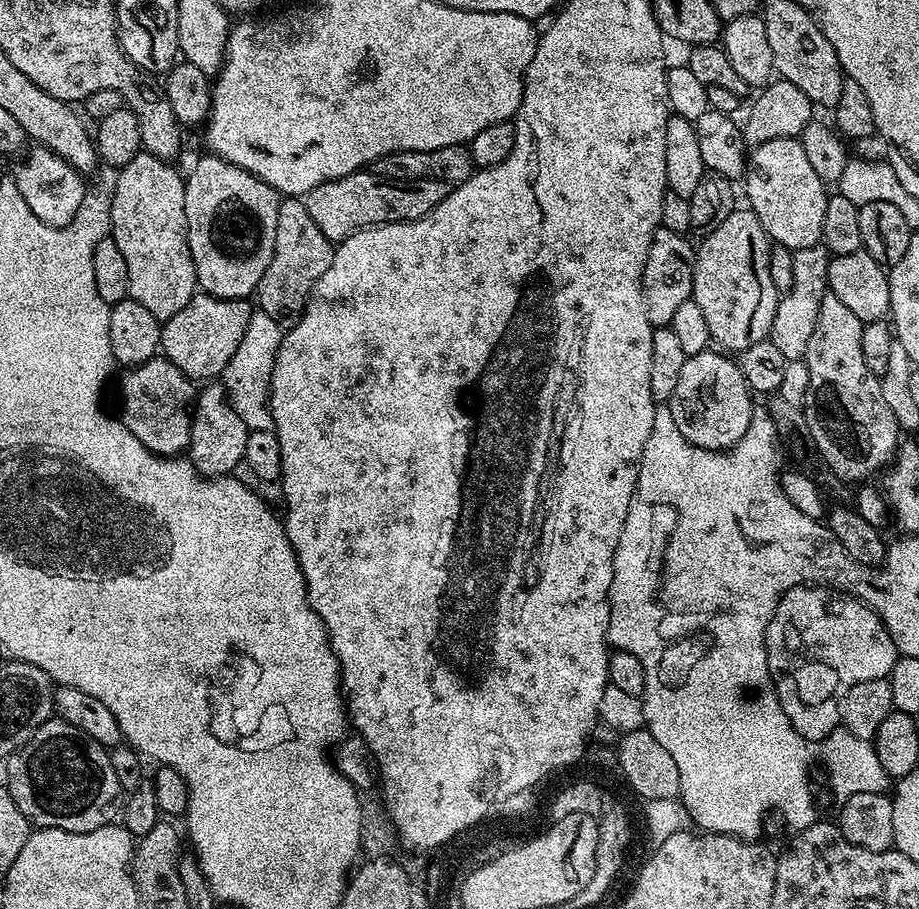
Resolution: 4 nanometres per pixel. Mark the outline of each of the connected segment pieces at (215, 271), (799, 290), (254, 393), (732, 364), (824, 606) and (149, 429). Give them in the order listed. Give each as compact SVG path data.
M204 154L192 173L187 173L184 197L188 245L199 291L223 300L248 300L274 258L280 193L220 156Z
M818 243L795 249L792 257L794 258L794 286L790 286L790 290L777 299L770 338L774 342L774 347L787 360L803 360L810 346L810 337L814 334L814 322L818 322L818 309L822 306L822 298L829 295L830 253L823 243Z
M253 311L246 332L234 352L222 377L228 400L235 412L246 422L249 431L271 431L272 412L269 410L269 384L273 374L274 362L277 360L278 347L284 337L284 330L266 313Z
M709 350L688 357L686 366L682 366L670 407L678 430L682 430L690 443L706 450L723 452L733 448L742 434L746 434L752 421L752 399L754 393L746 378L742 378L739 363L723 351Z
M799 584L797 588L781 594L773 617L770 618L765 642L768 673L772 676L772 685L776 687L782 710L809 742L823 741L837 727L840 718L837 698L844 696L846 690L858 682L887 680L898 659L894 642L879 614L857 596L835 586Z
M153 358L129 367L120 384L120 396L124 399L122 422L150 451L157 456L176 458L187 449L192 440L192 410L194 384L174 362Z

